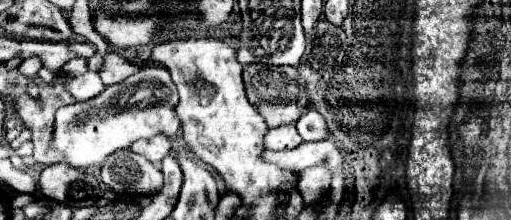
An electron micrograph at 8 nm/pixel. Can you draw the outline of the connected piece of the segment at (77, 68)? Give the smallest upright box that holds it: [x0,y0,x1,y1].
[63,58,87,78]

